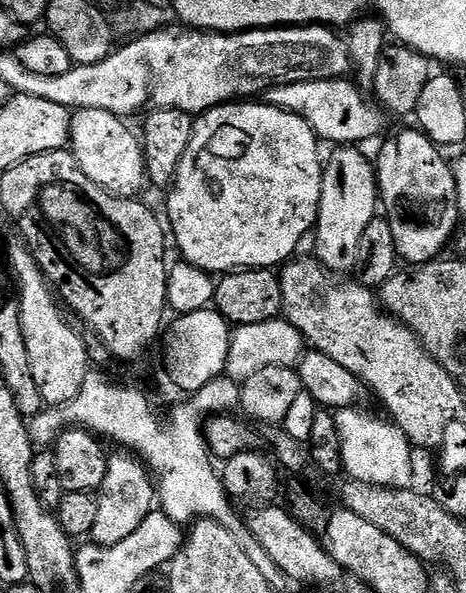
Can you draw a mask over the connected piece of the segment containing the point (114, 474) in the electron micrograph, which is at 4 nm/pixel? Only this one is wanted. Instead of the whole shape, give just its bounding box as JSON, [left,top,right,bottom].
[91,455,155,546]

